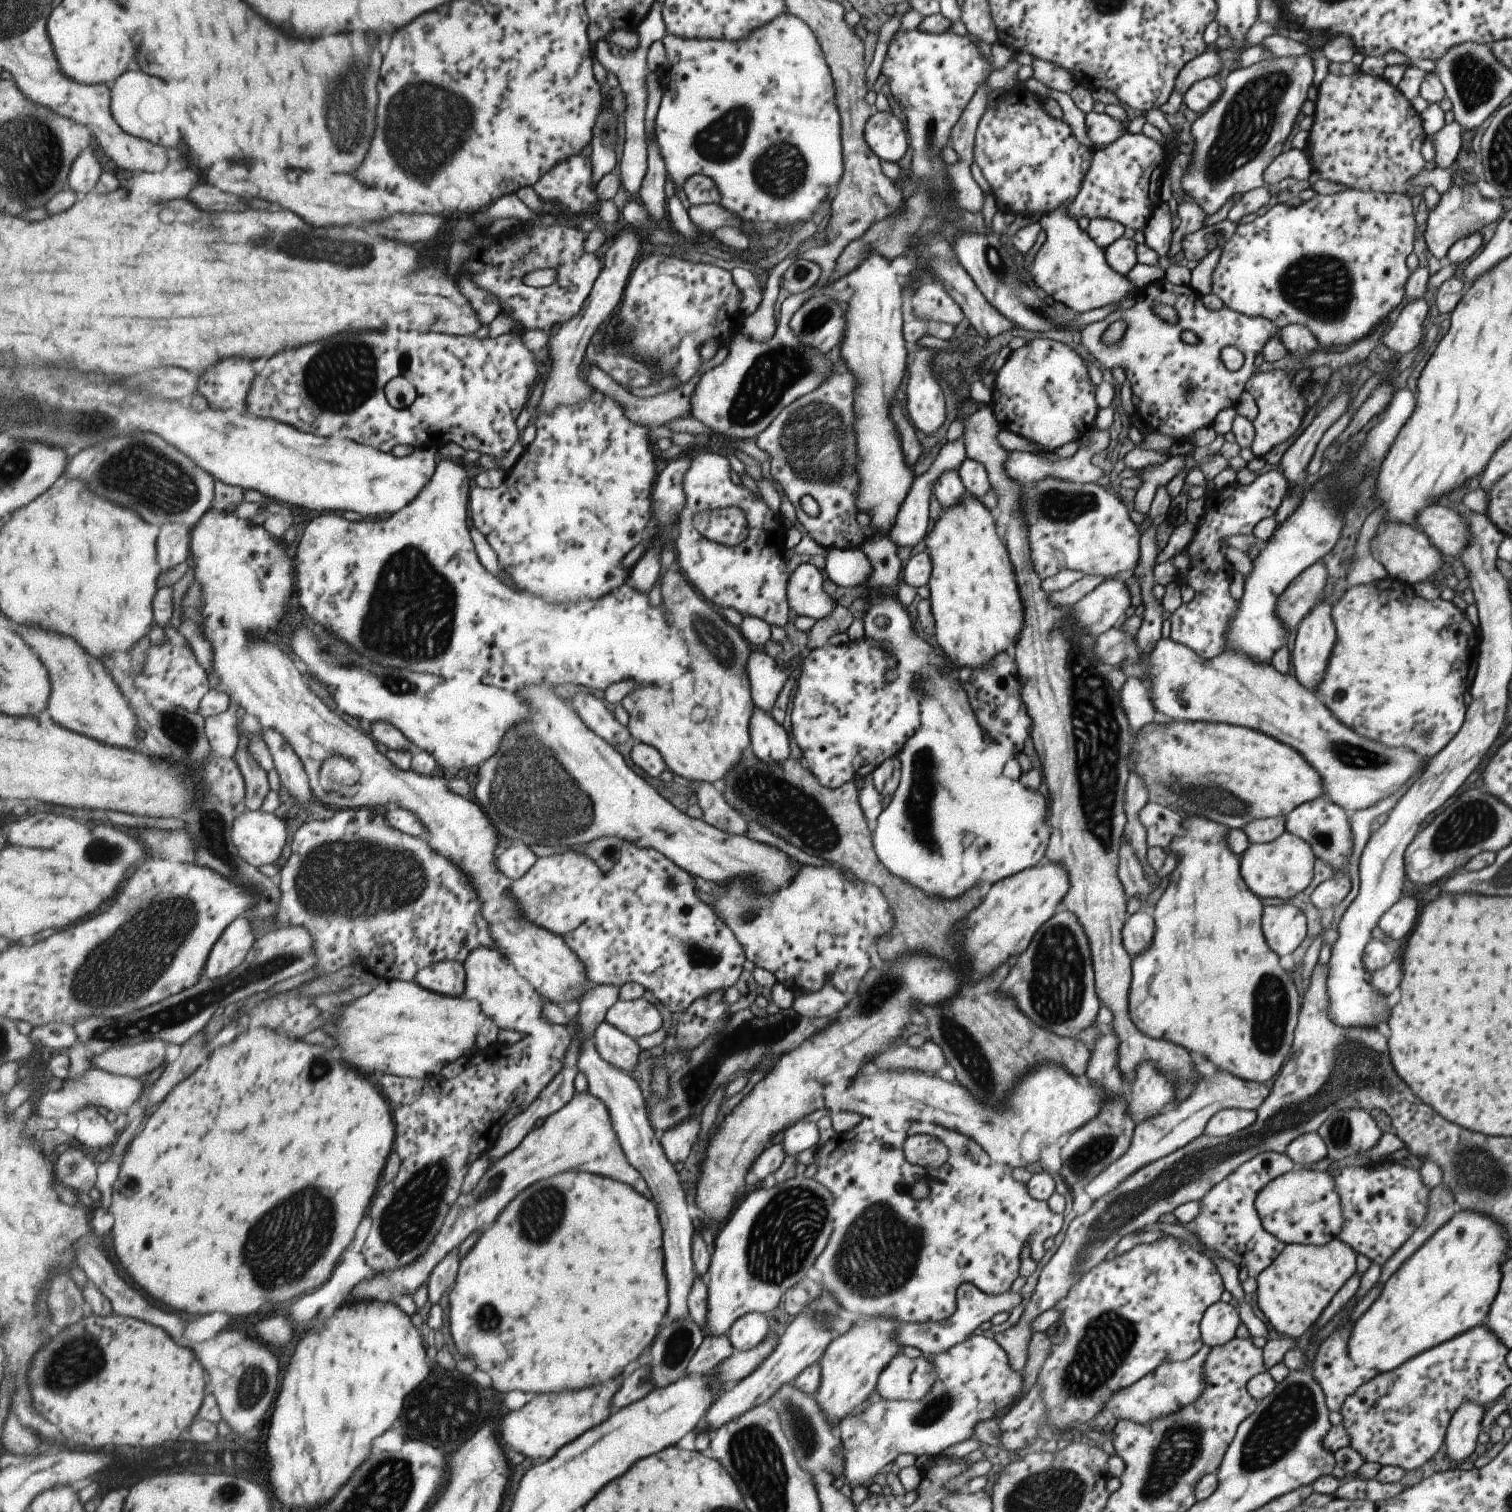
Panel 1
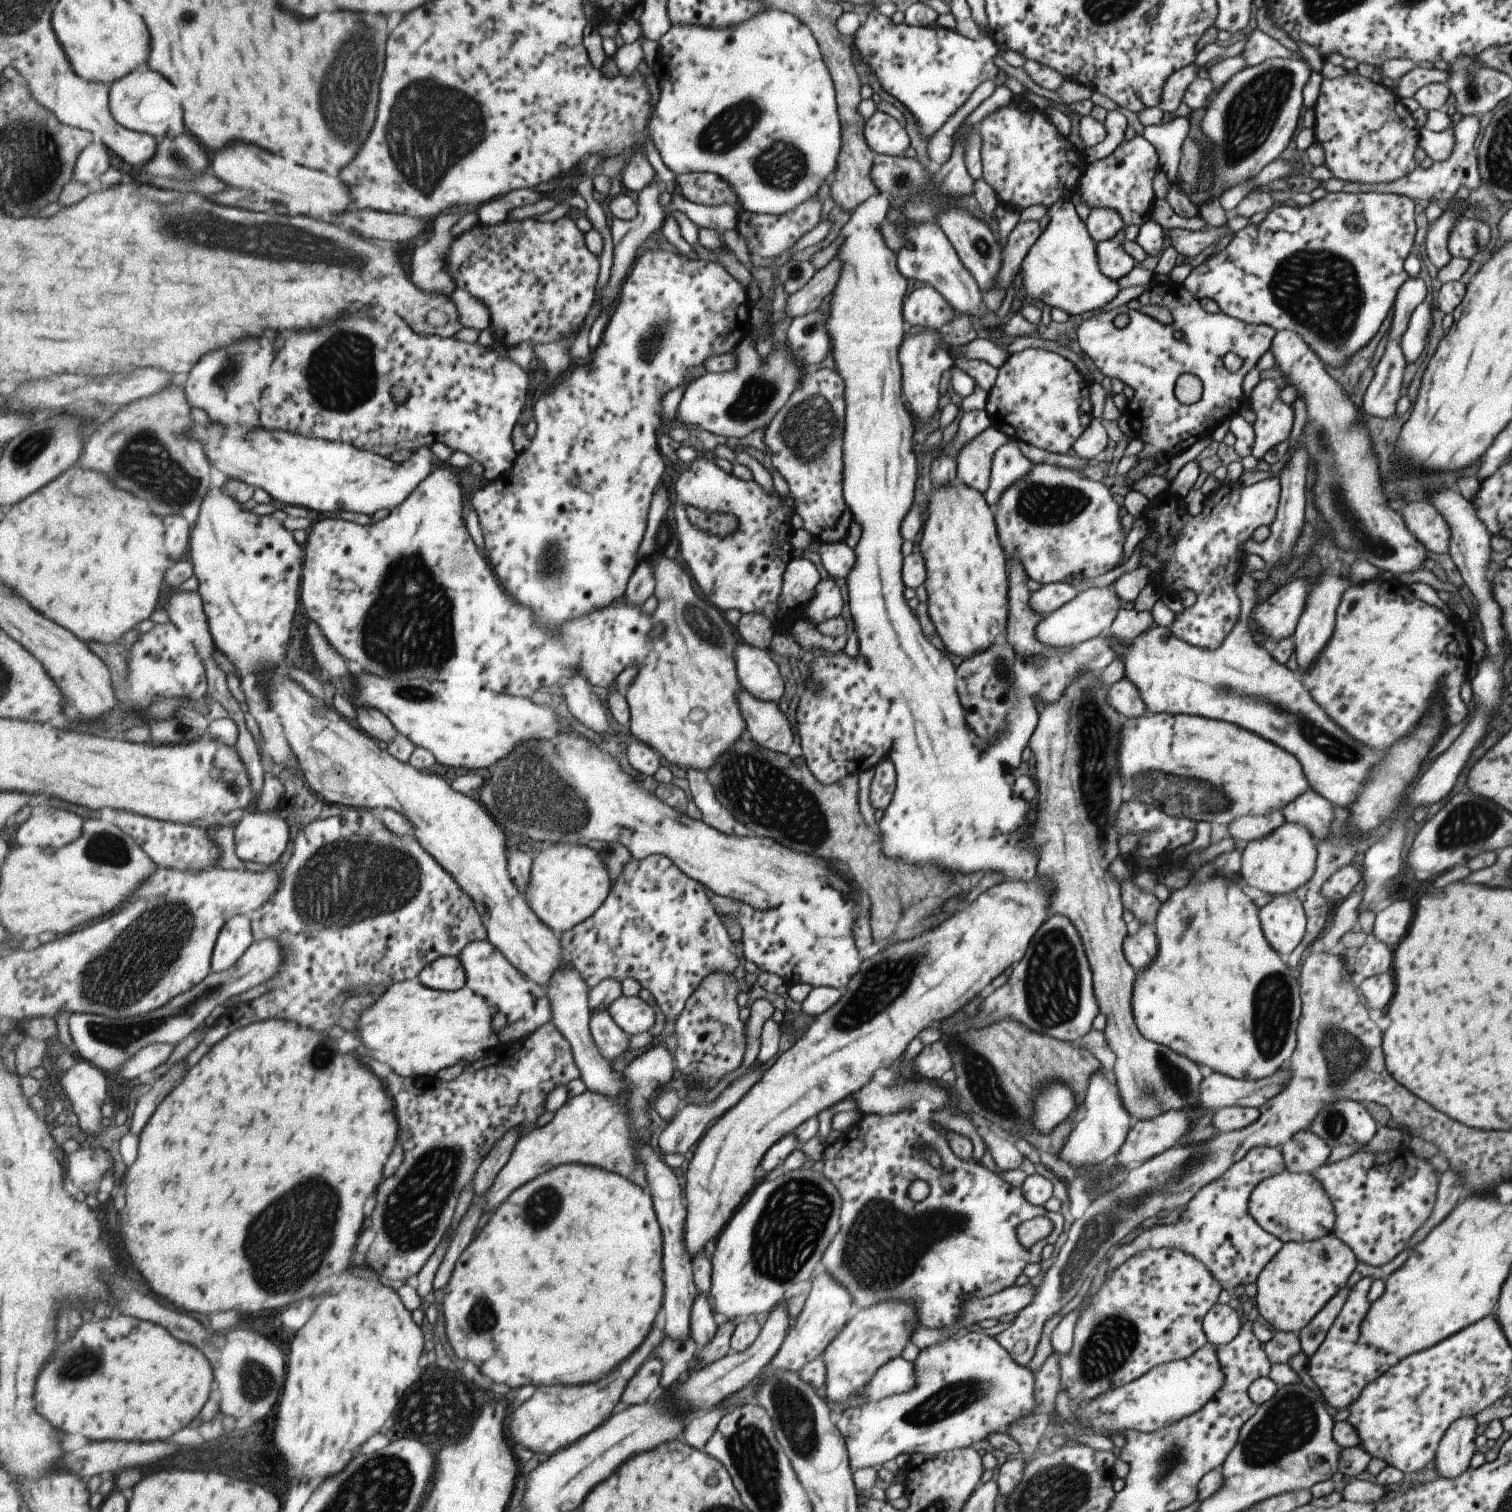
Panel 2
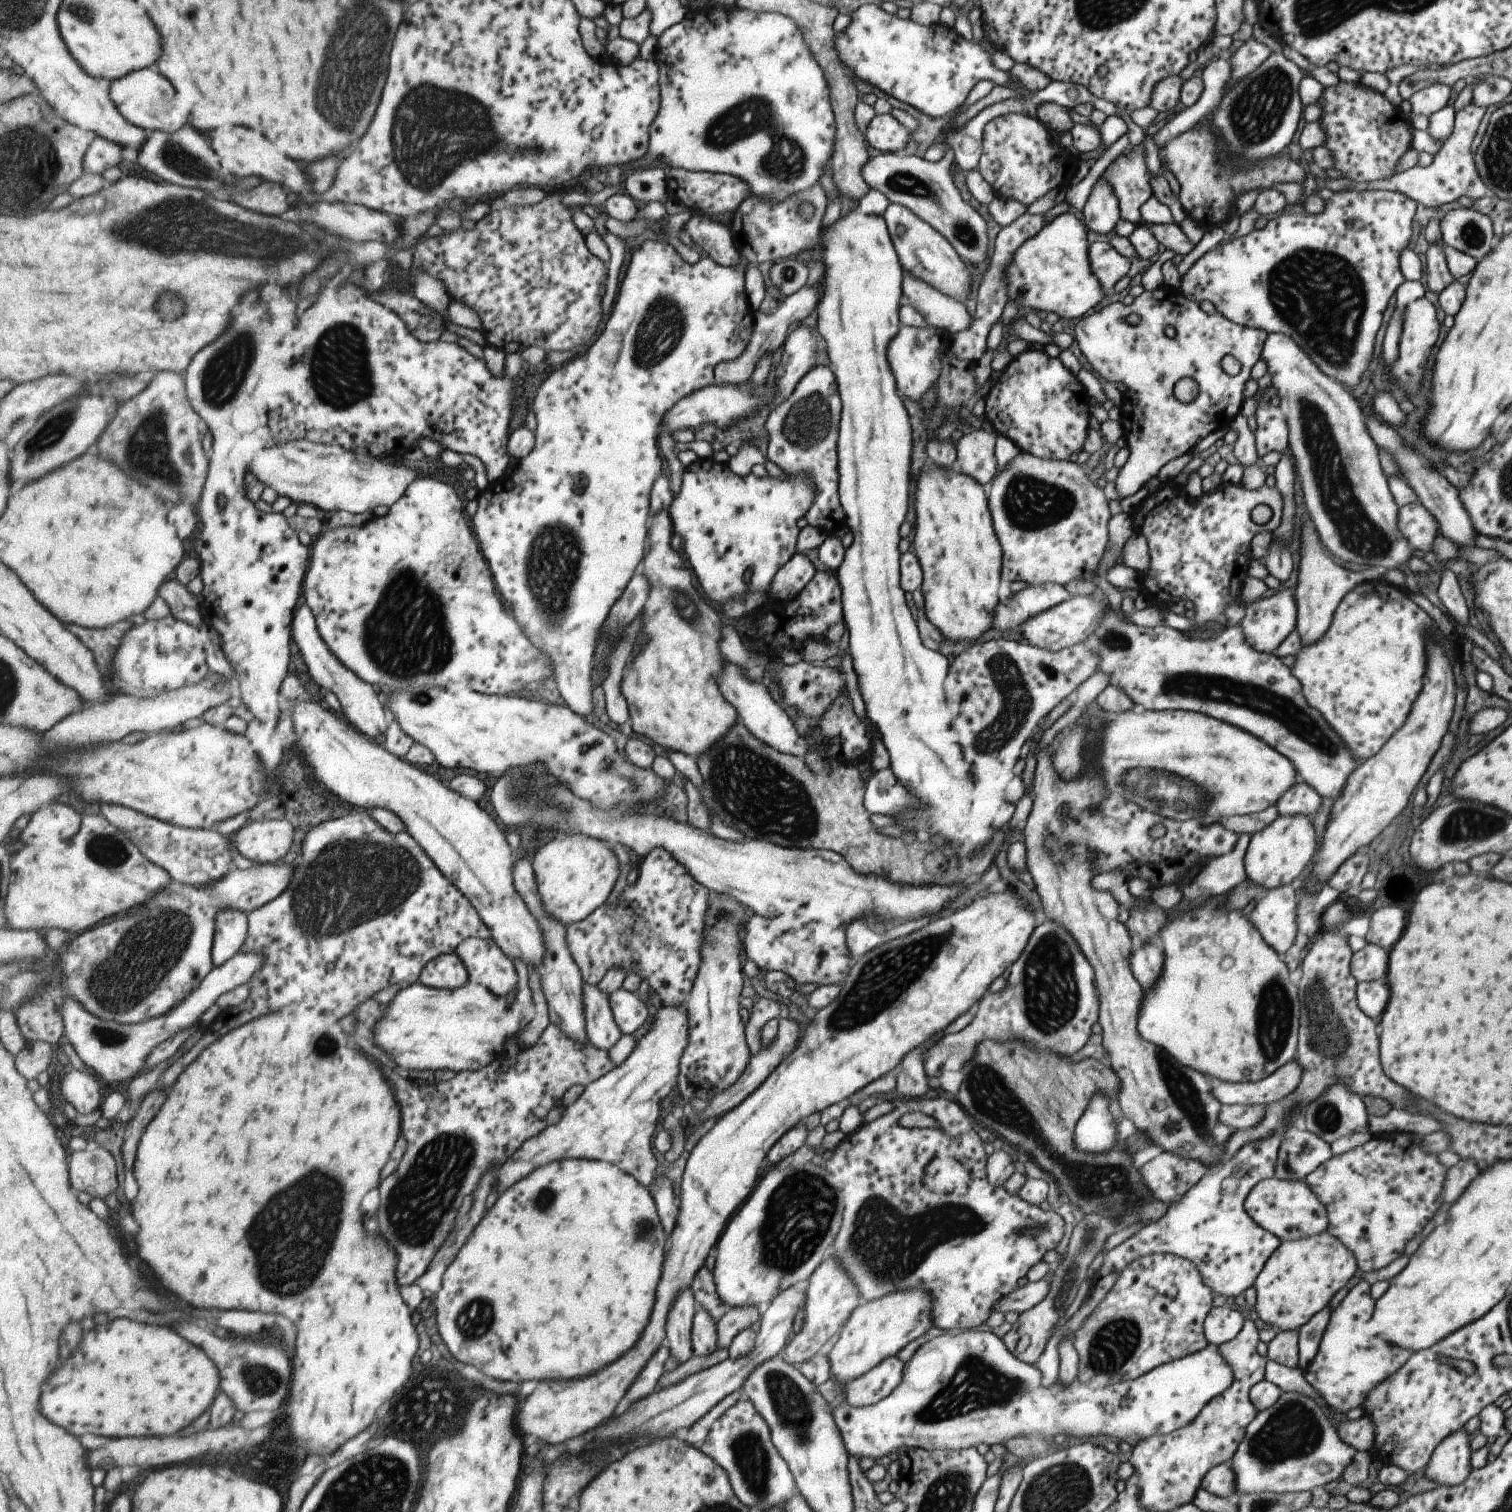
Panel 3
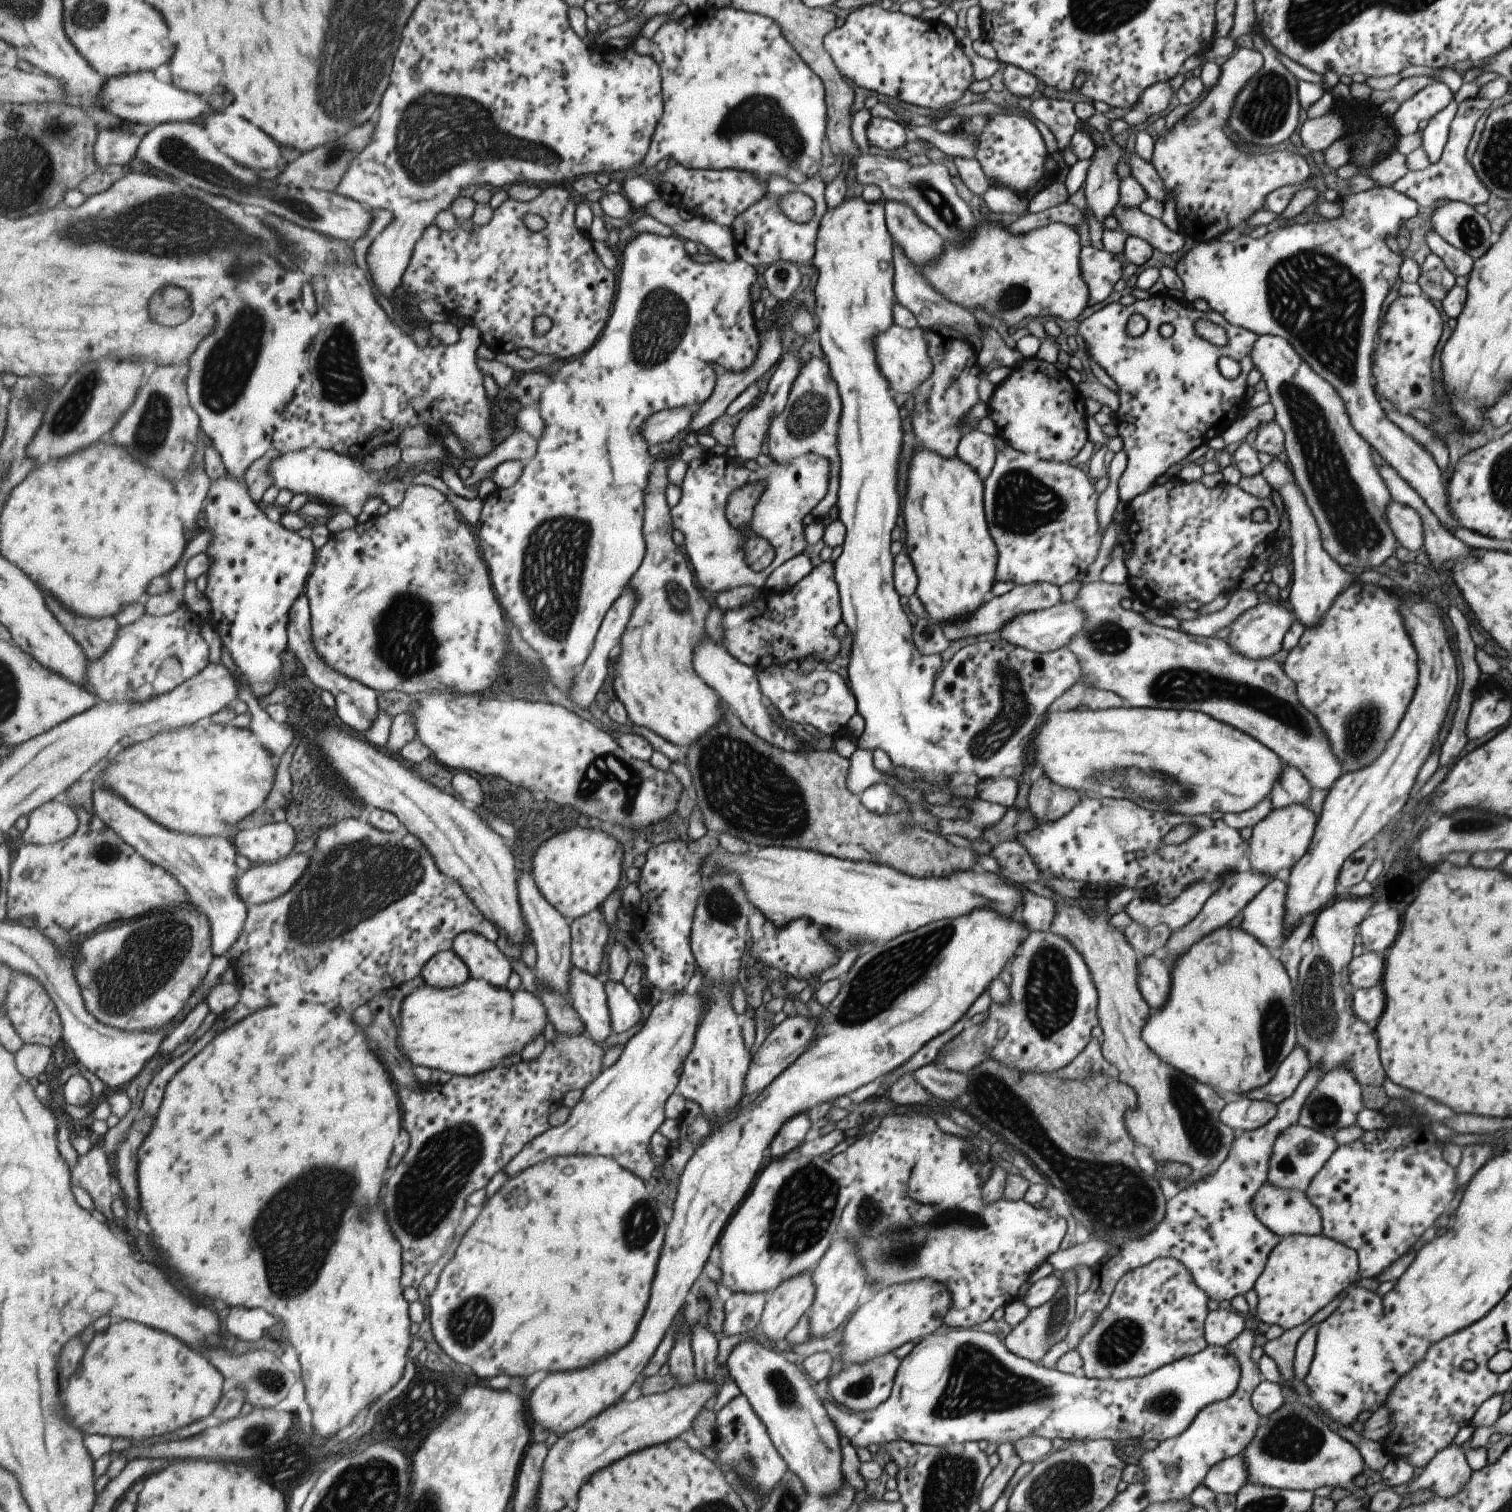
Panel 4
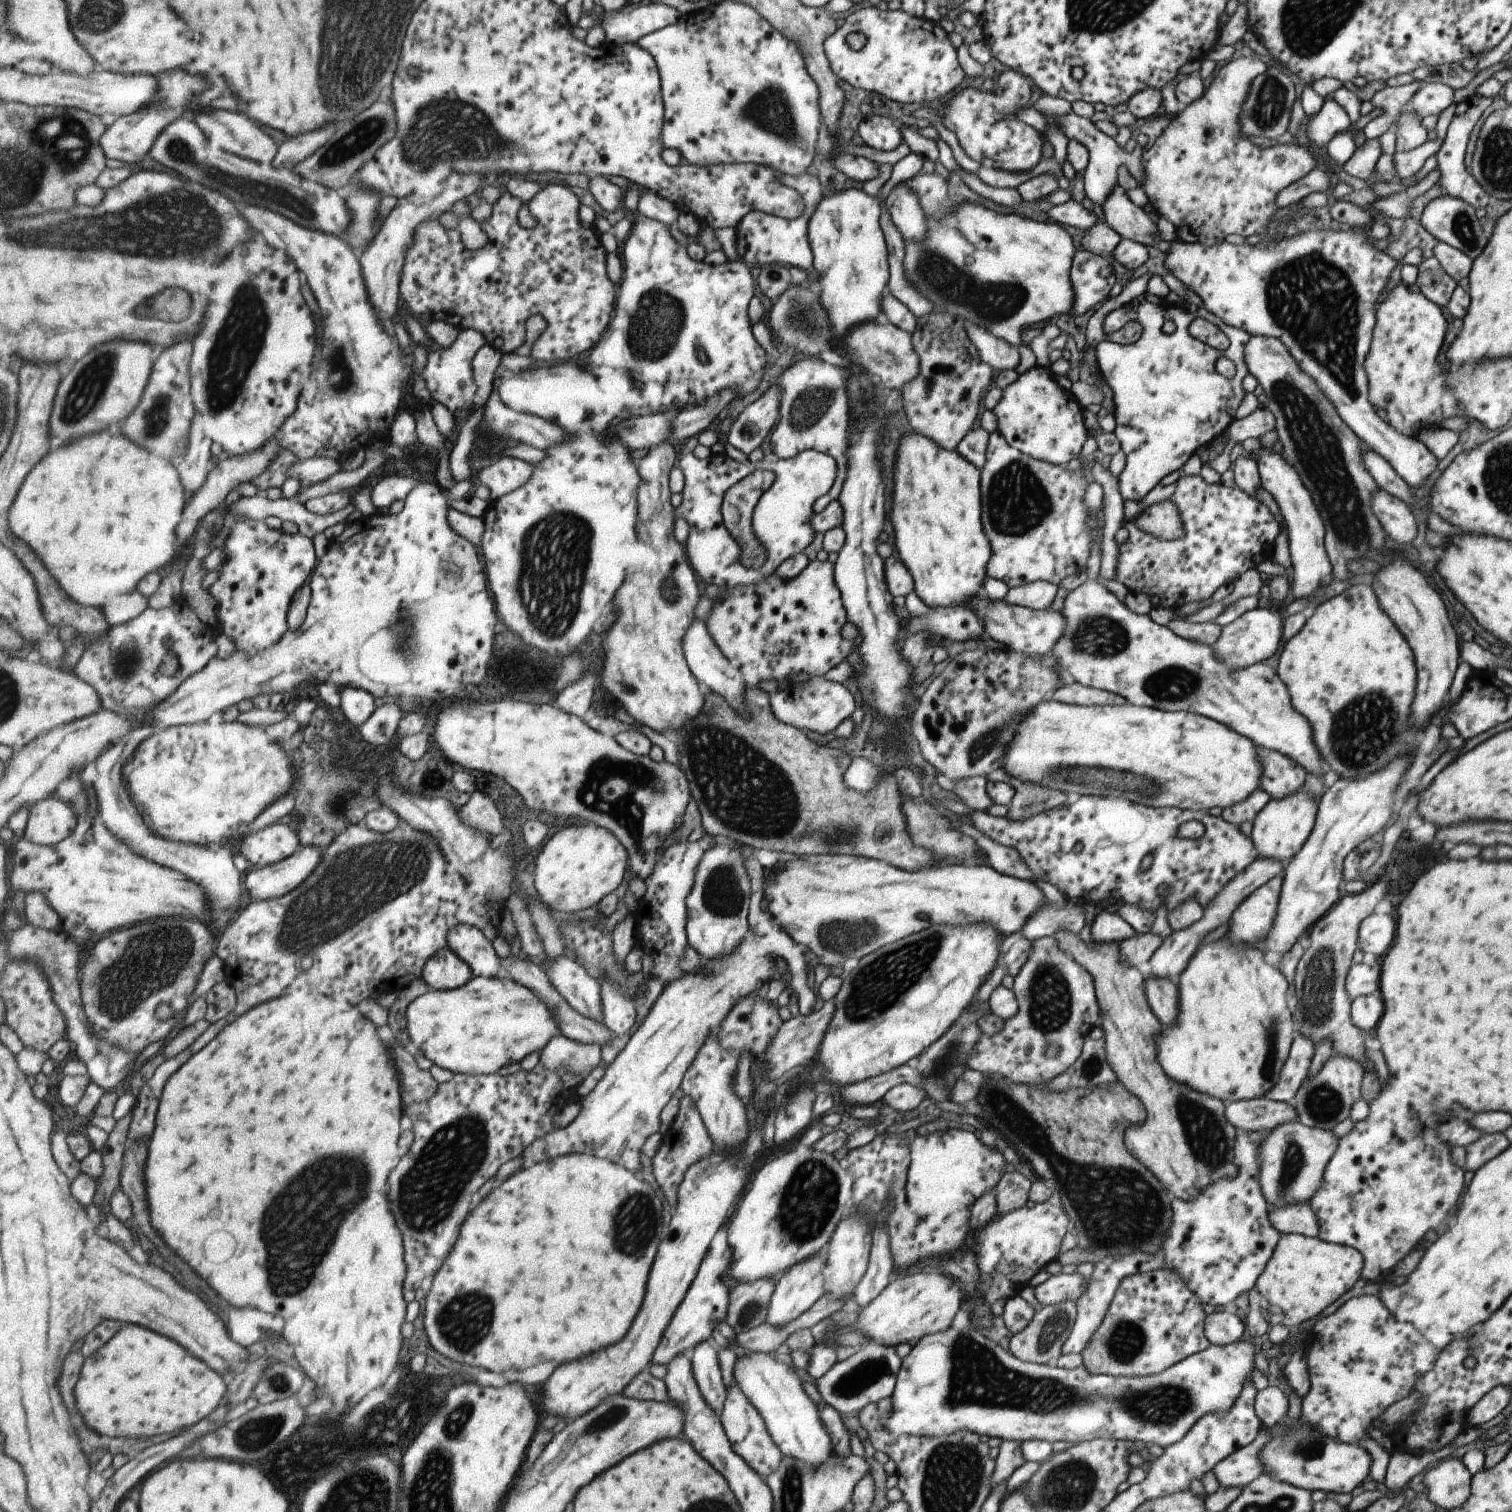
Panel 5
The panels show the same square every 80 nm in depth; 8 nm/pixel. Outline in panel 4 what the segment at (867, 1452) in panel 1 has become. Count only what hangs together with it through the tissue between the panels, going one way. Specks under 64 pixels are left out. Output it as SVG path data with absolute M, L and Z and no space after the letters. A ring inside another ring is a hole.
M947 1328L925 1336L913 1346L900 1361L894 1386L879 1406L854 1413L837 1402L821 1402L839 1436L845 1436L855 1450L858 1447L869 1450L867 1447L870 1445L882 1447L887 1442L899 1440L935 1447L981 1440L987 1444L1012 1444L1029 1436L1039 1436L1049 1441L1061 1438L1064 1442L1094 1439L1116 1442L1139 1438L1159 1443L1179 1436L1191 1425L1203 1406L1229 1398L1235 1392L1238 1381L1237 1360L1225 1350L1225 1346L1206 1345L1200 1352L1165 1364L1146 1376L1121 1380L1093 1379L1085 1378L1082 1374L1063 1374L1055 1368L1051 1370L1014 1356L993 1334L969 1328Z

